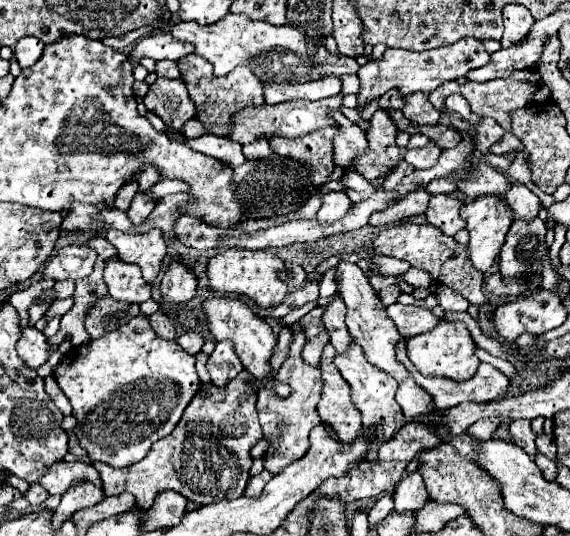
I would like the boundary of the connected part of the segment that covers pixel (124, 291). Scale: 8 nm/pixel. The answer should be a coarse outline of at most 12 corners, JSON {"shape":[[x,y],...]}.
{"shape":[[119,257],[105,263],[105,283],[115,301],[143,303],[151,285],[139,265]]}

